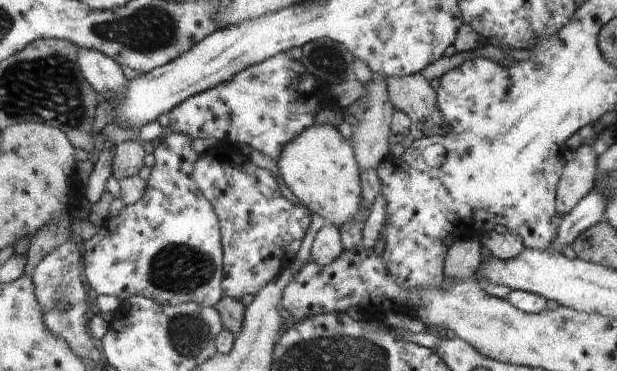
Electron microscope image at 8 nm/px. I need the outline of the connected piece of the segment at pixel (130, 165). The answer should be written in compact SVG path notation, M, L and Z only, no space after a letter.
M127 140L116 145L113 155L112 175L120 181L122 178L137 176L144 167L145 151L141 142Z

